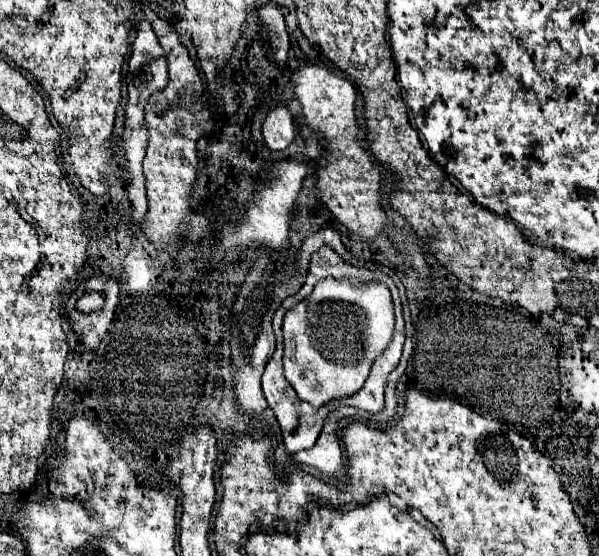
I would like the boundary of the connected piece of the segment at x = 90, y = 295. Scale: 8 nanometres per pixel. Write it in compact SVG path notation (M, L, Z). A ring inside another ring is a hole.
M86 292L76 300L76 310L80 310L82 314L86 312L92 314L92 310L100 310L102 306L104 306L104 296L100 292Z

